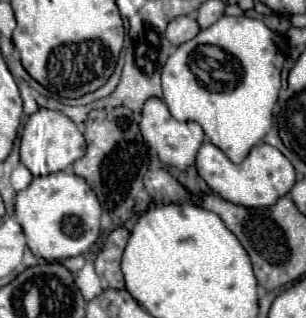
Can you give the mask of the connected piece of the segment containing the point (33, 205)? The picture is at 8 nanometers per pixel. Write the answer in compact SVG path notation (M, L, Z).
M56 172L34 178L30 186L16 196L16 220L20 222L26 244L36 258L48 262L84 254L100 236L102 208L94 190L72 172Z

